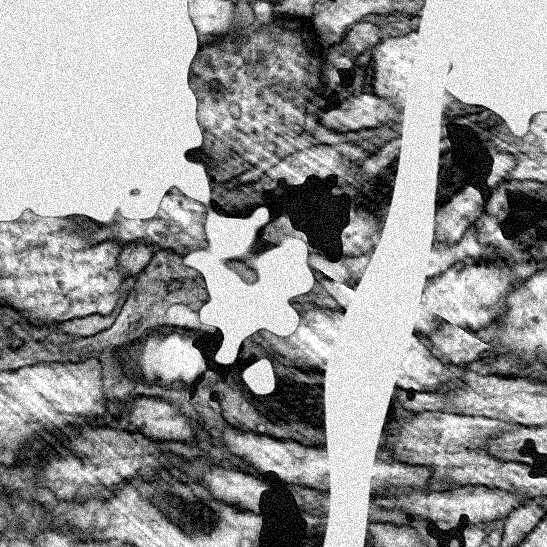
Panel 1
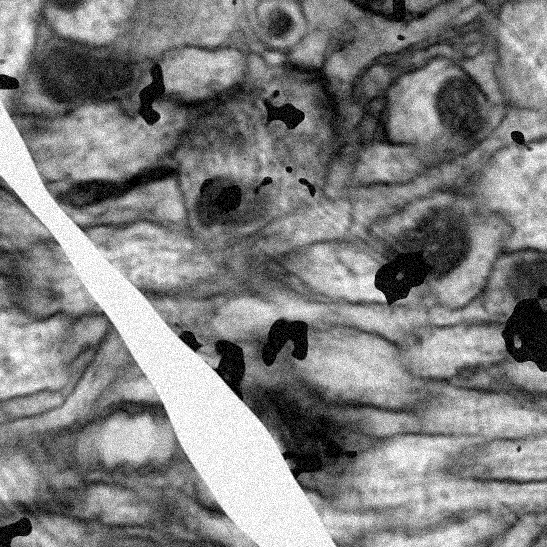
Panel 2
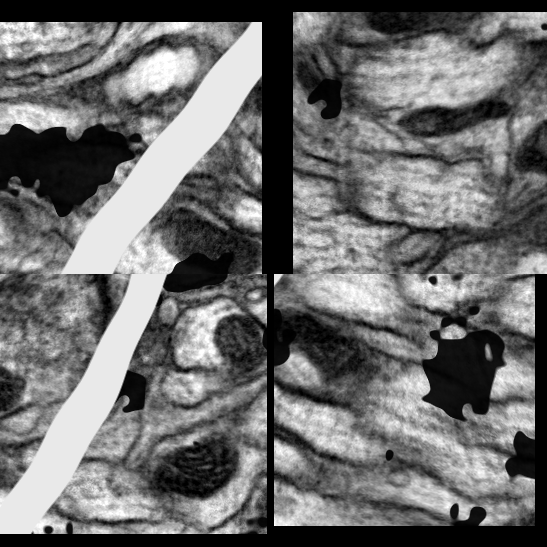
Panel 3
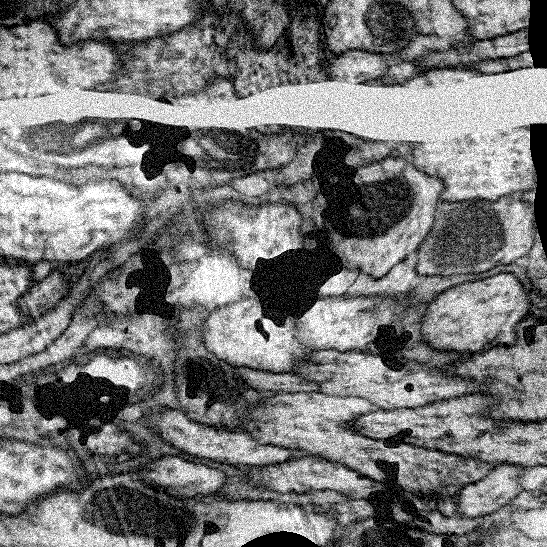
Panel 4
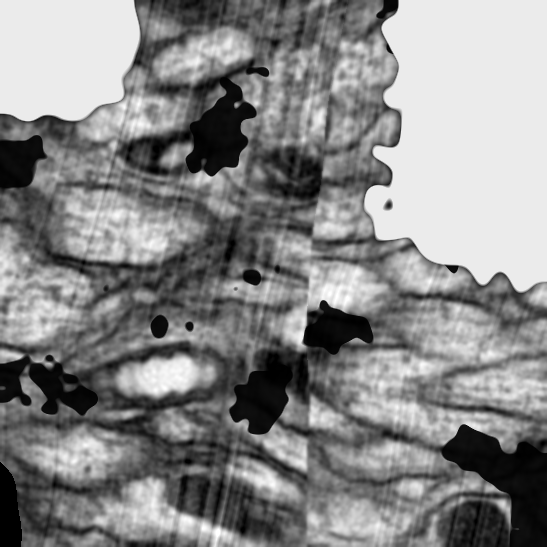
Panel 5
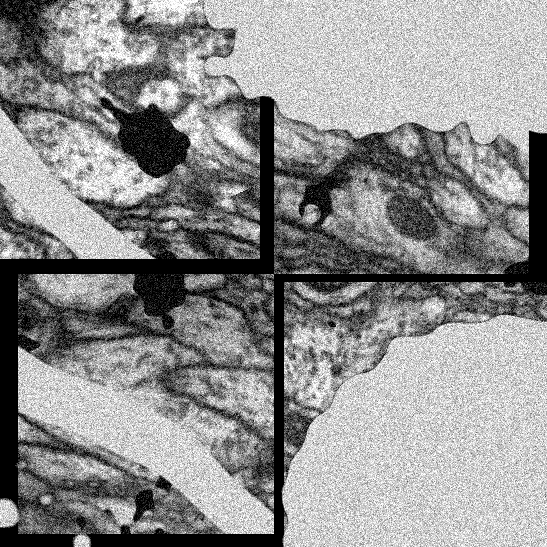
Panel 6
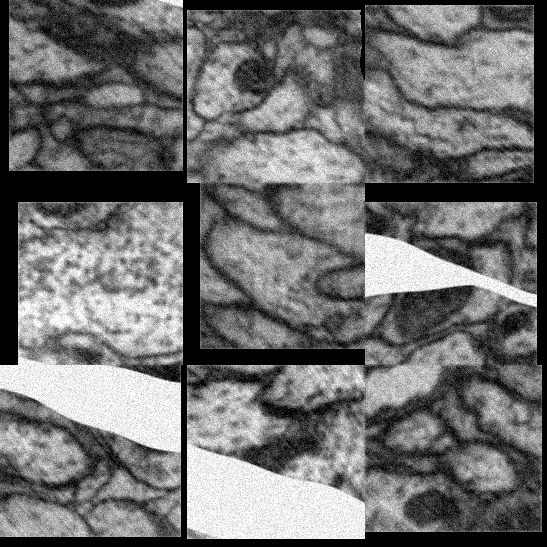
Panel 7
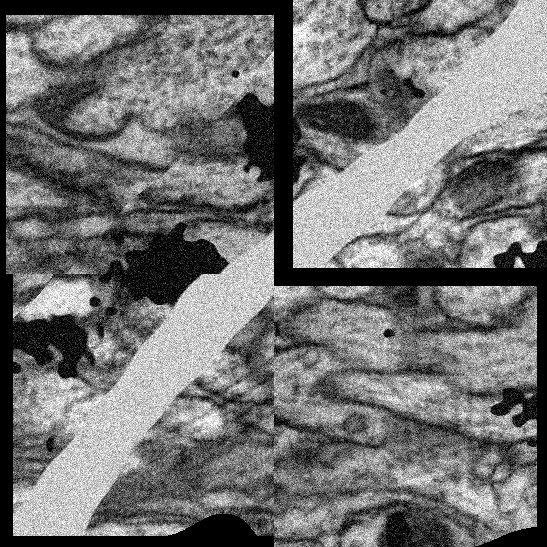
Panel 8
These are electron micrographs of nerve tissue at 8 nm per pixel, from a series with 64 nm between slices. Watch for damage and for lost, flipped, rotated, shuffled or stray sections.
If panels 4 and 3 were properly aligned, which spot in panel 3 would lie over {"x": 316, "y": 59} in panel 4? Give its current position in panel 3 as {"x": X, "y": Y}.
{"x": 158, "y": 371}

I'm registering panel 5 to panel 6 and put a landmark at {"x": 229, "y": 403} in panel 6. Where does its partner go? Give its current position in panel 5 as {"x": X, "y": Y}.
{"x": 473, "y": 400}

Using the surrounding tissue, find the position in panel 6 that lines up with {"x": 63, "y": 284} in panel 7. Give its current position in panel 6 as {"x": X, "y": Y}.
{"x": 303, "y": 356}

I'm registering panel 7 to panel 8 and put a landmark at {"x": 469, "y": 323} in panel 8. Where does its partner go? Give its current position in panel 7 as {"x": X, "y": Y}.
{"x": 403, "y": 28}

